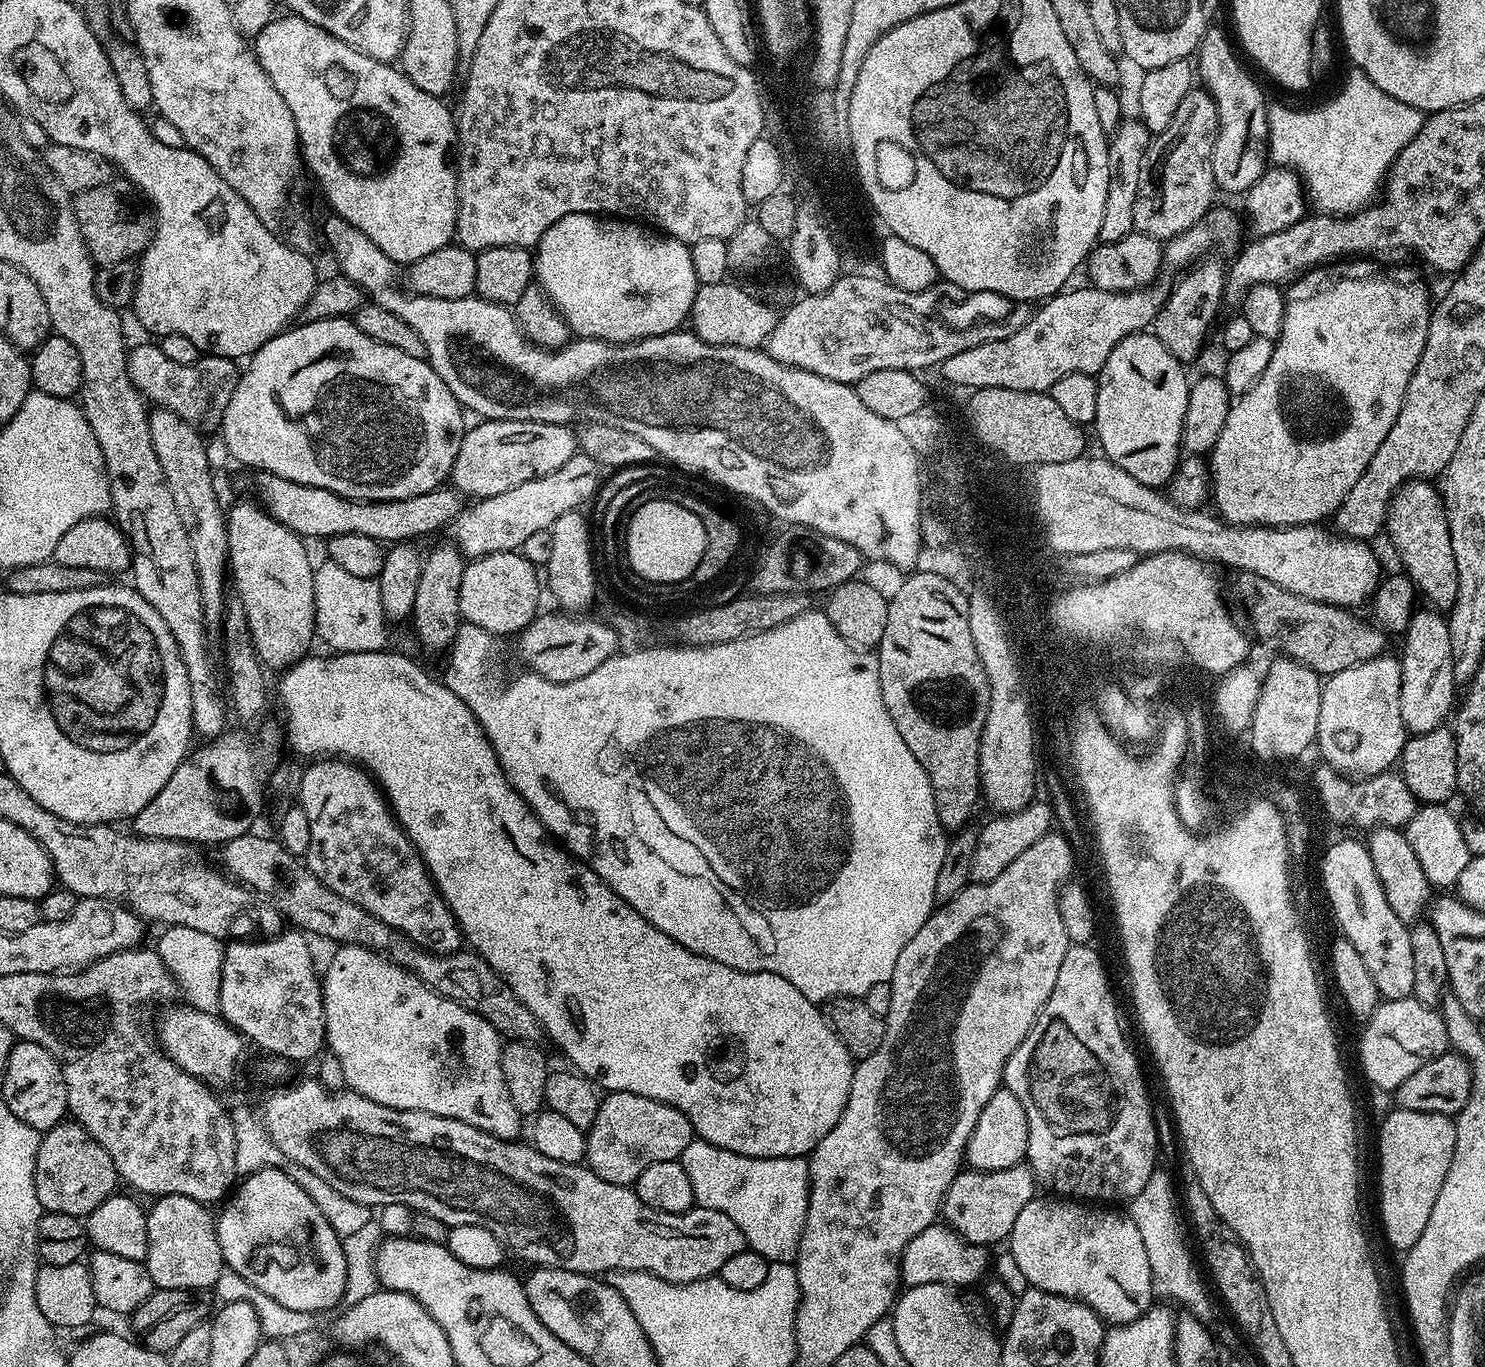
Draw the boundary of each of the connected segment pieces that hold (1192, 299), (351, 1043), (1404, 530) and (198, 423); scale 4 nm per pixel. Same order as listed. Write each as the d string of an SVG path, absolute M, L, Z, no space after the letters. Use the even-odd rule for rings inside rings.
M1204 258L1183 273L1176 285L1171 285L1168 298L1160 307L1154 321L1154 334L1181 362L1189 362L1204 348L1208 331L1216 320L1216 311L1224 300L1224 281L1226 279L1225 261Z
M345 944L335 949L336 953L328 960L328 969L322 972L322 987L324 990L324 1003L328 1005L324 1010L324 1035L326 1037L327 1051L333 1052L342 1062L342 1074L346 1074L346 1085L351 1091L362 1094L370 1098L370 1102L378 1102L382 1106L396 1108L400 1112L429 1112L442 1118L454 1118L458 1122L466 1122L494 1138L515 1141L520 1132L522 1117L520 1111L514 1106L510 1099L510 1090L506 1090L506 1078L502 1078L502 1058L500 1050L502 1047L502 1037L499 1032L486 1022L478 1014L466 1010L458 1002L438 994L433 988L427 988L421 980L401 964L395 964L387 956L372 951L371 948L363 948L357 944Z
M1427 479L1409 480L1401 486L1388 503L1388 518L1386 521L1386 536L1392 539L1392 548L1400 559L1403 575L1416 585L1417 593L1429 600L1436 610L1451 610L1458 598L1458 565L1454 562L1454 546L1450 546L1450 530L1448 515L1444 509L1444 498L1439 487Z
M155 343L140 344L128 354L130 382L145 401L178 414L178 418L190 422L204 434L215 433L224 421L226 406L230 406L230 398L240 380L241 369L236 364L235 359L226 356L204 354L190 366L181 366L166 358Z

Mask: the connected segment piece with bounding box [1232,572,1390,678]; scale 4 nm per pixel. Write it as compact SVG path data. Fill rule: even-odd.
M1236 572L1234 578L1232 592L1252 623L1251 635L1260 636L1262 643L1277 648L1280 651L1277 653L1297 660L1321 677L1333 676L1364 660L1385 655L1389 633L1367 619L1359 620L1355 611L1290 594L1290 590L1282 590L1282 586L1274 586L1274 582L1266 582L1258 574Z

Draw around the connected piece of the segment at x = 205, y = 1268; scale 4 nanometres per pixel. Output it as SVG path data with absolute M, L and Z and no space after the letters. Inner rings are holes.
M161 1196L155 1201L148 1213L148 1259L150 1278L157 1289L165 1288L168 1292L192 1292L215 1289L218 1278L226 1270L222 1258L222 1246L218 1246L216 1221L213 1213L194 1198L185 1196Z

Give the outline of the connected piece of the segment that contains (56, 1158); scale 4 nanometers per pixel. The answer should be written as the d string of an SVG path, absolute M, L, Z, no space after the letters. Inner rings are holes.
M75 1122L55 1124L43 1133L34 1166L34 1190L44 1212L87 1218L117 1191L116 1167L104 1147Z

